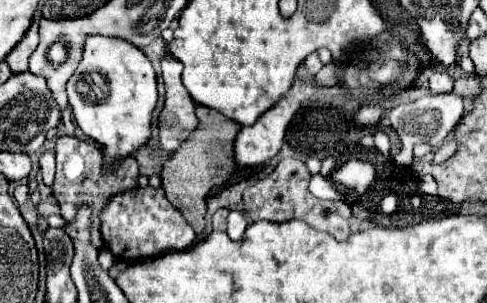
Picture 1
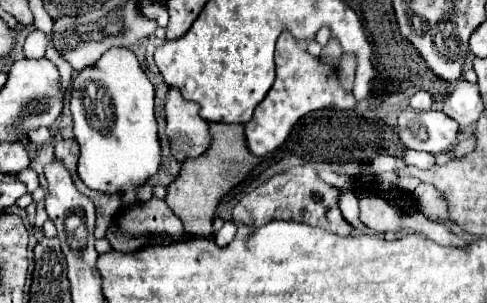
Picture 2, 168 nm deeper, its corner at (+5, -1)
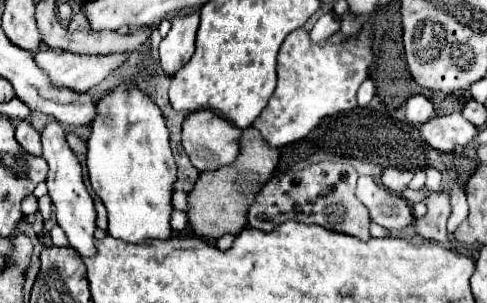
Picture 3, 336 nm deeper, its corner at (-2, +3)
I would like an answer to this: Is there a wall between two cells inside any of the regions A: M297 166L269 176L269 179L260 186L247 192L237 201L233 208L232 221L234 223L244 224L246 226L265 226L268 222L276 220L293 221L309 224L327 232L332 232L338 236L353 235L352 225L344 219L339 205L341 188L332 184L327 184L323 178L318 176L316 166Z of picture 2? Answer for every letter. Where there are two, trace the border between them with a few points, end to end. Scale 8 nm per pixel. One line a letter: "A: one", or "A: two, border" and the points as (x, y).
A: one

